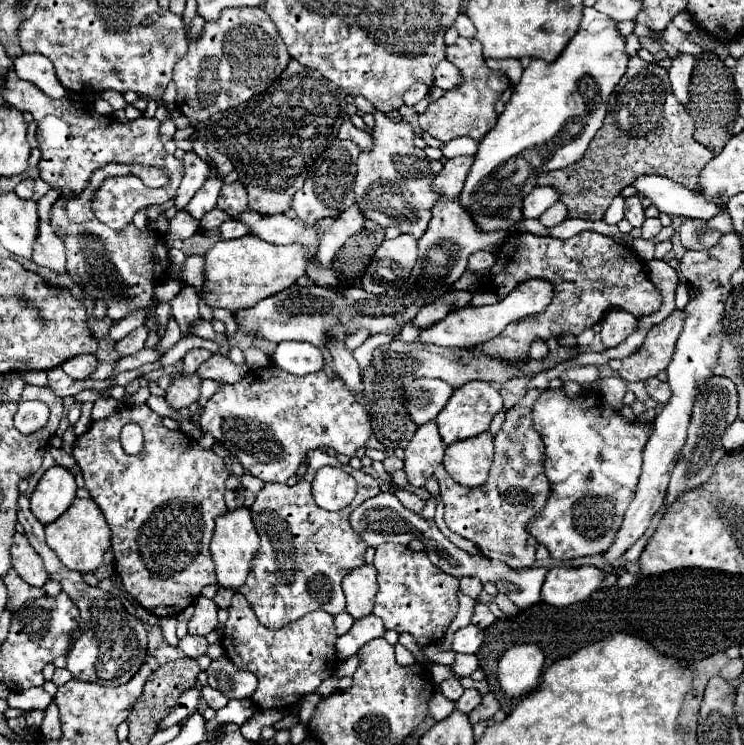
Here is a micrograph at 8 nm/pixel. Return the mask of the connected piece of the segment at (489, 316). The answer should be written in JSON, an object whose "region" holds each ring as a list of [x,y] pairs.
{"region":[[[533,279],[531,283],[523,283],[523,285],[515,287],[507,297],[503,297],[495,305],[487,305],[487,307],[473,307],[471,305],[471,307],[453,311],[451,315],[447,315],[447,319],[443,323],[429,327],[429,331],[421,331],[419,341],[435,343],[435,345],[441,345],[441,347],[475,347],[475,345],[481,345],[485,341],[495,339],[509,323],[513,323],[521,317],[537,315],[539,311],[543,311],[545,305],[551,301],[551,291],[553,291],[553,287],[549,283],[543,283],[541,279]]]}

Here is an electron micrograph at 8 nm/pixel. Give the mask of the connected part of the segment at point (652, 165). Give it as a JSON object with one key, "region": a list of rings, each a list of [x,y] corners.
{"region":[[[635,55],[611,93],[607,119],[595,133],[587,155],[571,167],[539,175],[537,185],[549,185],[559,191],[559,201],[567,205],[567,217],[597,221],[603,219],[611,201],[639,175],[669,177],[691,191],[699,191],[699,173],[713,157],[713,151],[693,139],[693,119],[687,107],[675,99],[667,69],[645,63]]]}

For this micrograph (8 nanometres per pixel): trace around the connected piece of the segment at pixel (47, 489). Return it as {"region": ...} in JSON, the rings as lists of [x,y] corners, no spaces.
{"region":[[[53,465],[51,469],[45,471],[33,495],[29,497],[31,501],[29,509],[43,525],[49,525],[67,511],[67,507],[75,499],[75,491],[77,485],[73,473],[67,471],[65,467]]]}

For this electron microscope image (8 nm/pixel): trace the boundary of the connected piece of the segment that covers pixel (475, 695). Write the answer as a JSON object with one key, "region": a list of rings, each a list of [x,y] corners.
{"region":[[[465,689],[465,693],[461,695],[461,699],[457,701],[457,709],[463,713],[473,711],[477,705],[481,703],[481,693],[477,689]]]}

